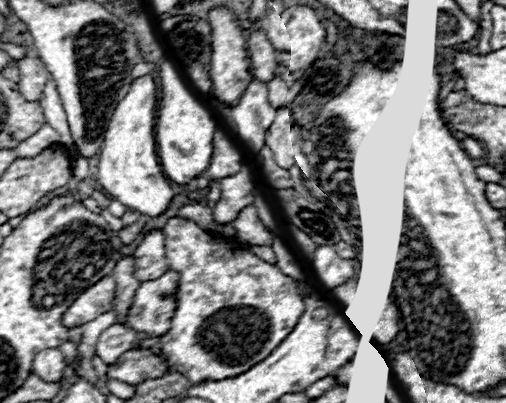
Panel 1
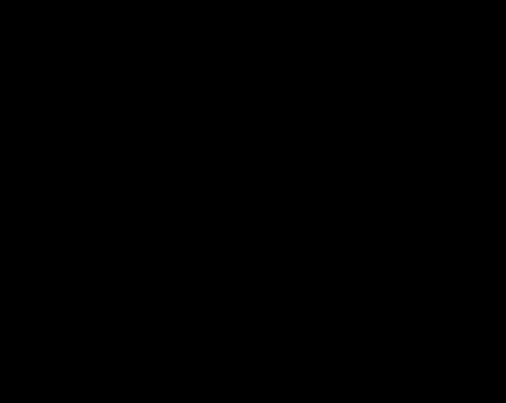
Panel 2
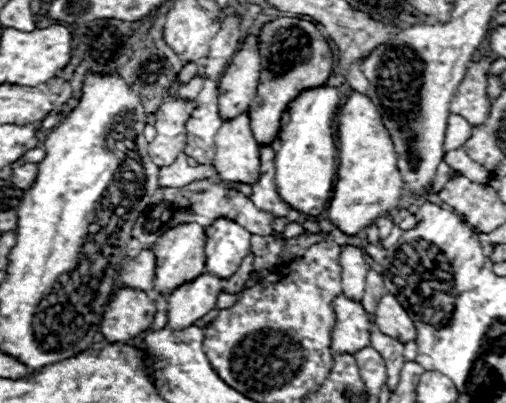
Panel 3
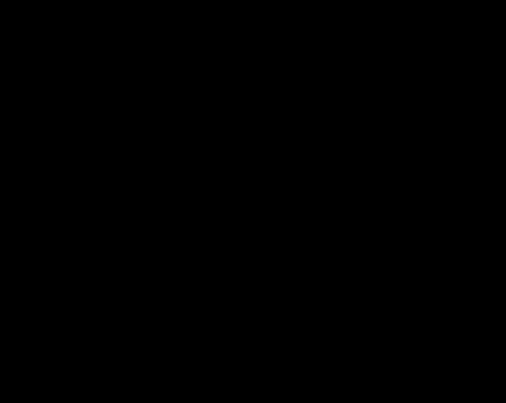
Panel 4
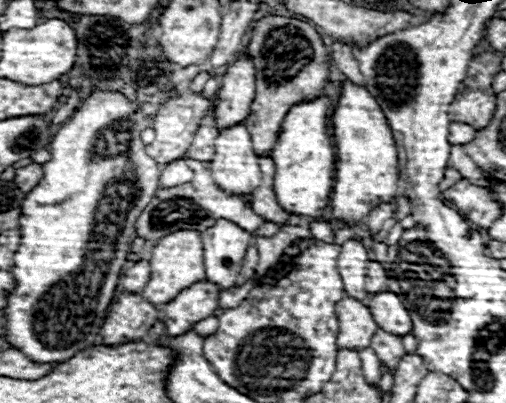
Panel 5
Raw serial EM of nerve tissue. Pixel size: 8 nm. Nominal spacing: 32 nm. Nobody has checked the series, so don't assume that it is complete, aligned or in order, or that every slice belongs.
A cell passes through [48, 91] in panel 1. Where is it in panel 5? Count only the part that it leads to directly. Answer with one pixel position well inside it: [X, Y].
[461, 133]

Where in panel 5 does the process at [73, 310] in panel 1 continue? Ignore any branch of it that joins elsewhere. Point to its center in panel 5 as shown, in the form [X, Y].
[391, 315]

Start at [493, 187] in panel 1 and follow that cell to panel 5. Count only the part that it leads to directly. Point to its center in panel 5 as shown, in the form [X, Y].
[27, 178]

